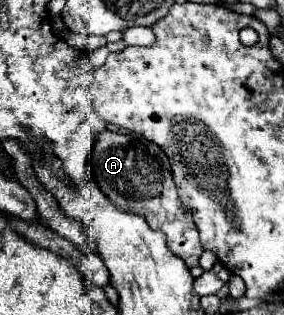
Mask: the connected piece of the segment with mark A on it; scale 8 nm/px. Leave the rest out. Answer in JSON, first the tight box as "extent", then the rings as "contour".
{"extent":[90,130,202,268],"contour":[[[108,130],[102,132],[90,154],[90,174],[114,204],[124,206],[134,214],[142,214],[150,228],[162,230],[166,234],[170,252],[182,258],[188,268],[198,266],[202,246],[192,222],[192,214],[188,214],[188,208],[178,200],[170,166],[150,152],[142,140],[136,140],[128,134],[116,134]]]}

